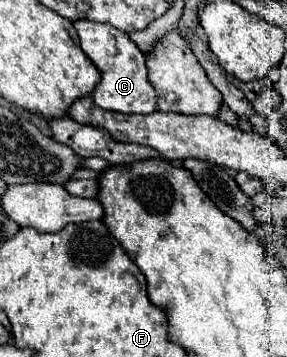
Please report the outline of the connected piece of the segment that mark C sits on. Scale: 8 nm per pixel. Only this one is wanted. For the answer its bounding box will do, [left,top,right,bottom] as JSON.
[73,20,155,114]

